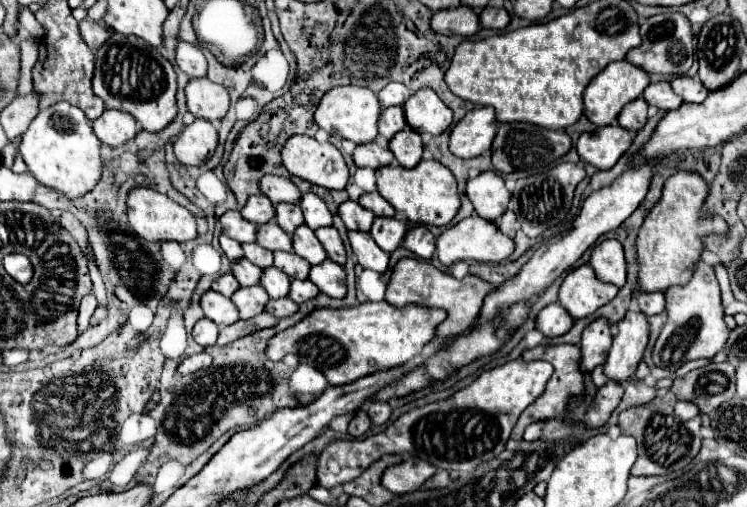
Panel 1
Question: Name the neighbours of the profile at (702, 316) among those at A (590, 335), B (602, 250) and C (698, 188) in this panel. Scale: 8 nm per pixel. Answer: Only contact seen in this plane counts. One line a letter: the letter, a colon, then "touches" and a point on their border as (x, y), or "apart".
A: apart
B: apart
C: touches (688, 280)

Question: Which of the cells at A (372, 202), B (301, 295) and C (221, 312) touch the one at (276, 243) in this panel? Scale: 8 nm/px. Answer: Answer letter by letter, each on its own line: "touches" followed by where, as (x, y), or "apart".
A: apart
B: apart
C: apart

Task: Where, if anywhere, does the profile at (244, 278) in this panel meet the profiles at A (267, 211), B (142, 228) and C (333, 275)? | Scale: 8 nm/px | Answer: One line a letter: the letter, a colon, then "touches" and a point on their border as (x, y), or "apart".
A: apart
B: apart
C: apart

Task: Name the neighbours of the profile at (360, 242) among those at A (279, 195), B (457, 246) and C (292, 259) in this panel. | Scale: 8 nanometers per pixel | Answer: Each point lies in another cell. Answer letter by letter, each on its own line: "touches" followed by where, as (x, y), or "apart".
A: apart
B: apart
C: apart

